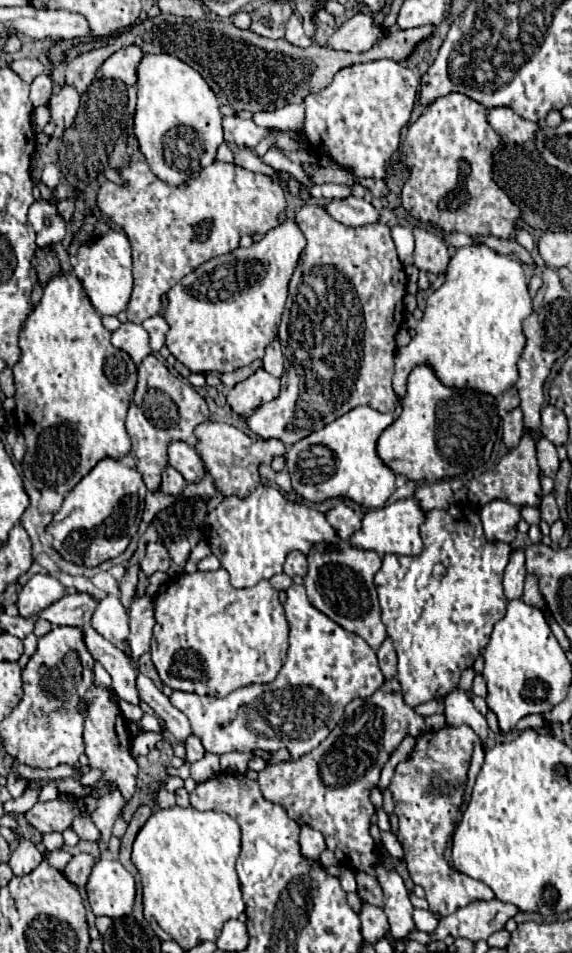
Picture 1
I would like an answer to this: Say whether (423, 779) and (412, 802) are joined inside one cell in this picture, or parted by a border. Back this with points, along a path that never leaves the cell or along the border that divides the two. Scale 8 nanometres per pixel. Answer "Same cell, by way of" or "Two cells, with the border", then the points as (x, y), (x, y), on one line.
Same cell, by way of (417, 790)

